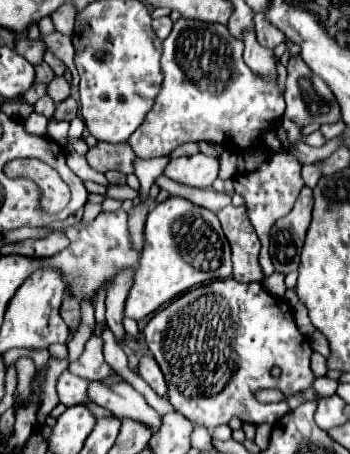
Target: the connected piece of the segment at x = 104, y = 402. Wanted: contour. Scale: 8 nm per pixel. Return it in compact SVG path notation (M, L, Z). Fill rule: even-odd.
M89 381L87 397L93 403L109 409L119 419L127 417L127 419L143 423L145 427L153 431L153 435L161 427L161 415L129 383L103 385L103 381Z

